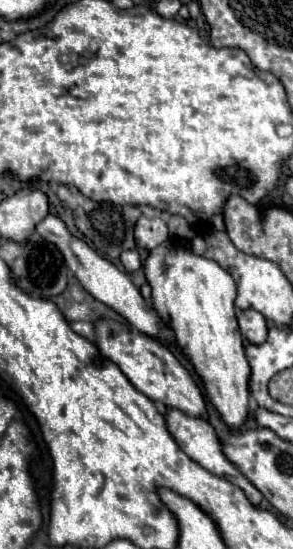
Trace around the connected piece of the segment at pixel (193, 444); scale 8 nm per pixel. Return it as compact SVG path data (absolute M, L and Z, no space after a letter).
M169 410L169 412L165 414L165 418L167 418L167 428L169 428L169 432L171 432L173 438L179 442L179 446L185 450L185 454L191 456L191 460L195 460L197 464L201 464L203 468L207 468L211 474L221 476L221 478L225 478L227 482L231 482L231 484L243 488L243 492L247 494L247 498L249 498L255 506L259 506L259 502L263 500L261 492L235 468L235 464L231 464L231 462L223 456L223 452L221 452L221 442L219 442L219 438L217 438L213 426L211 426L207 420L203 420L203 418L191 418L191 416L187 416L187 414L179 412L179 410Z

